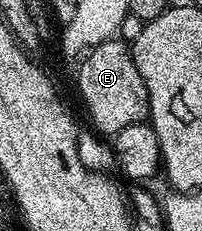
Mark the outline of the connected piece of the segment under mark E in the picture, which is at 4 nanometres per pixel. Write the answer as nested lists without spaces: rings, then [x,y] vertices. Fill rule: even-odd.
[[[114,36],[99,43],[84,53],[79,63],[79,98],[91,117],[90,125],[100,135],[113,136],[121,132],[121,128],[129,128],[129,124],[148,121],[149,96],[126,41]]]

